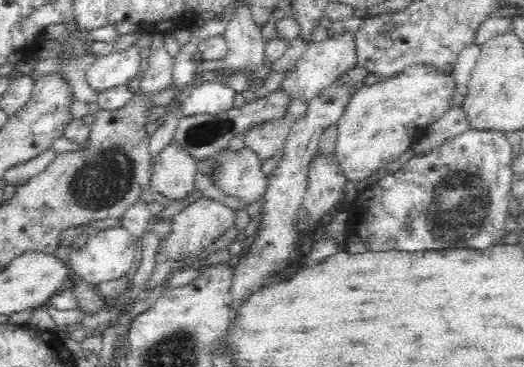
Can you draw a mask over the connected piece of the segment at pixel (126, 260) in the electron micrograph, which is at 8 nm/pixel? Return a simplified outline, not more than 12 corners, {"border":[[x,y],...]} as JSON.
{"border":[[123,226],[90,231],[70,253],[93,286],[125,277],[134,235]]}

